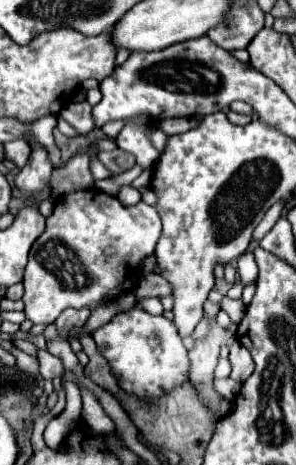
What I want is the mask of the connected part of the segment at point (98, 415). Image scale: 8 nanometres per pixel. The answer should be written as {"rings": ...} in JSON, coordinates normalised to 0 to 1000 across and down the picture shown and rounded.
{"rings":[[[270,832],[270,841],[277,841],[277,888],[270,888],[270,905],[284,914],[297,914],[311,927],[331,927],[331,931],[372,931],[372,927],[385,927],[392,918],[385,918],[378,901],[345,884],[338,867],[324,862],[324,854],[304,841],[277,837],[277,832]]]}

